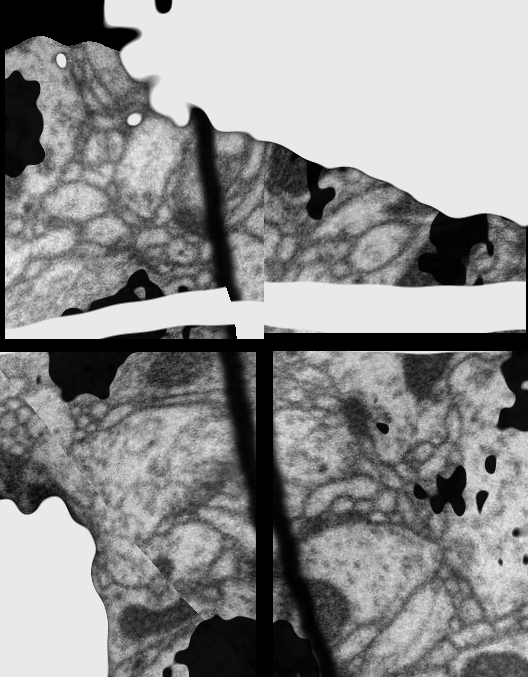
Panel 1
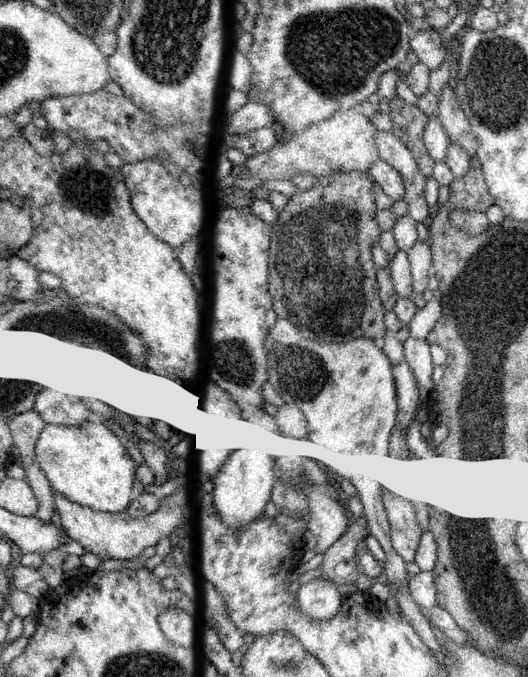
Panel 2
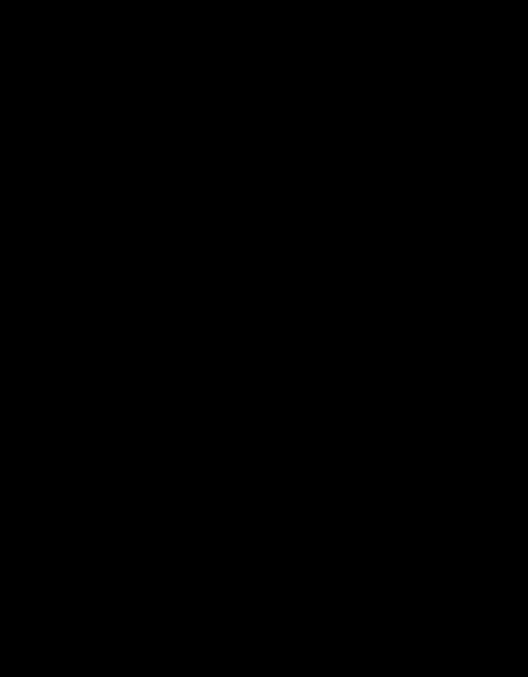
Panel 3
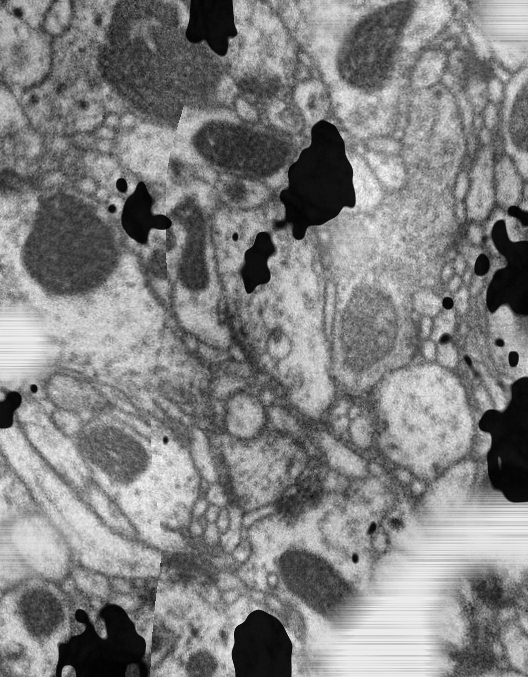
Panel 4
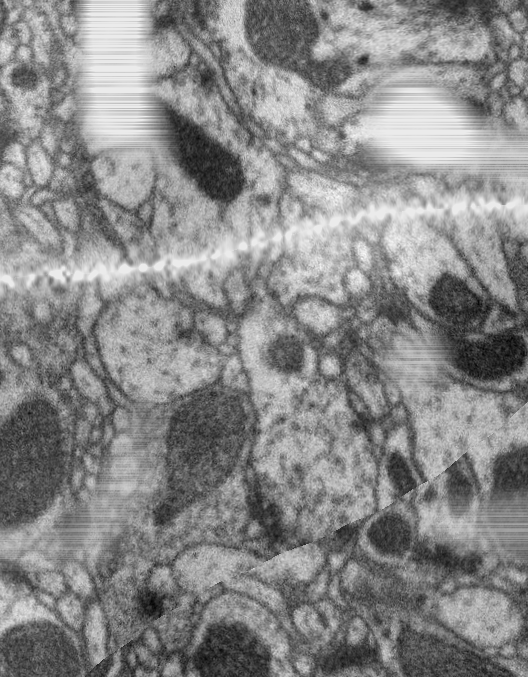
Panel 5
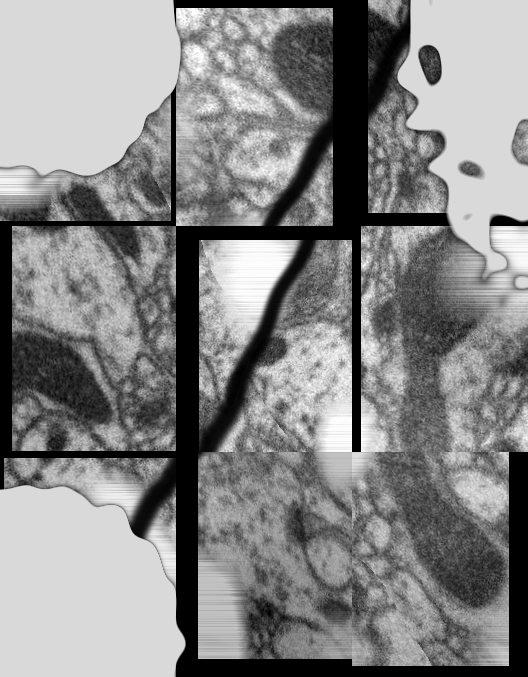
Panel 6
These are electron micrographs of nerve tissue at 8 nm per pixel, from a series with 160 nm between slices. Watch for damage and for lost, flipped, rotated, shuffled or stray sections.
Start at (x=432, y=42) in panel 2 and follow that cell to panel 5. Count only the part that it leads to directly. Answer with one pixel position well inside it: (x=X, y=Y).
(x=95, y=635)

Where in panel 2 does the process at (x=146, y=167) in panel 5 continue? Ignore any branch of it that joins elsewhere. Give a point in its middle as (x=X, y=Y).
(x=320, y=598)

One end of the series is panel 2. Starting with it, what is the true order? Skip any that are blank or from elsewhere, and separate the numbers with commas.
2, 6, 5, 4, 1

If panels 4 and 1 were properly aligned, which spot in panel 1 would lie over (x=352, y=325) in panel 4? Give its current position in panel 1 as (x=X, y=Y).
(x=180, y=378)

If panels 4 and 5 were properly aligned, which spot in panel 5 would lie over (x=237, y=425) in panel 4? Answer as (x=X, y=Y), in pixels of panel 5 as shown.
(x=341, y=321)

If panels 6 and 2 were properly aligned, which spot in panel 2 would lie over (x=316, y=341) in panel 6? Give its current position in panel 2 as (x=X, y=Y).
(x=359, y=357)

